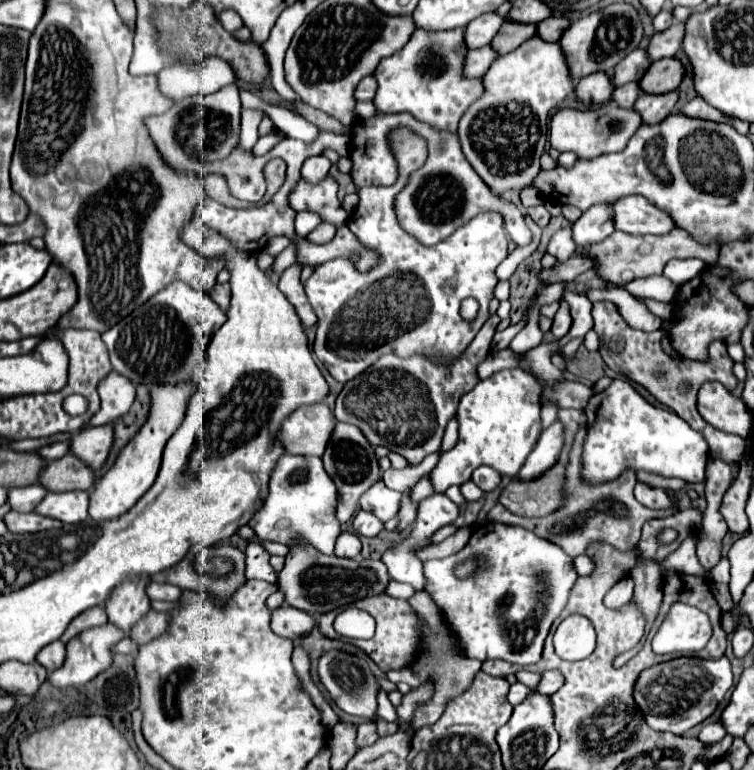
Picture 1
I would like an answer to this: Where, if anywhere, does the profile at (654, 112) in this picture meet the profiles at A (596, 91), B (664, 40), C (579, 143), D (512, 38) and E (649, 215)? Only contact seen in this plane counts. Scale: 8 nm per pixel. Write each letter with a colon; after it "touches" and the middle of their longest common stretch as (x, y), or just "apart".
A: apart
B: apart
C: touches (638, 113)
D: apart
E: apart

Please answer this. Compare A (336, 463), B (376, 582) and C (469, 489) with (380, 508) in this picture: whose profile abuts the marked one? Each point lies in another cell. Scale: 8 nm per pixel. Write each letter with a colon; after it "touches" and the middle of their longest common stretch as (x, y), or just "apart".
A: touches (367, 490)
B: apart
C: apart

